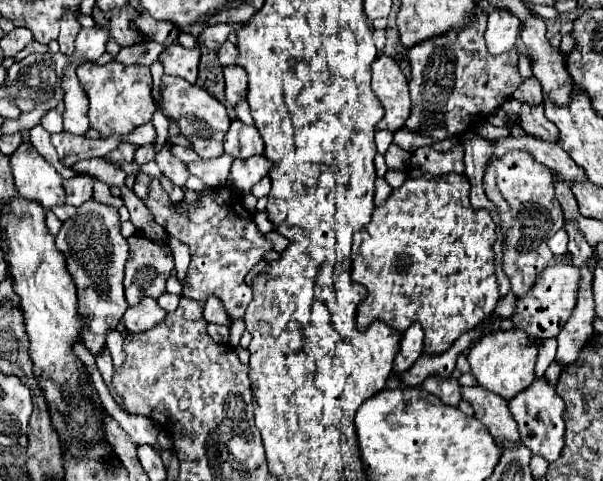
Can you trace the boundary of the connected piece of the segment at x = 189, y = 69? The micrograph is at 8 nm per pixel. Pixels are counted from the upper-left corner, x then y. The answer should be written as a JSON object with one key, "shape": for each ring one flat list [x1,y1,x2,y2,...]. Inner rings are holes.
{"shape":[[174,43,166,47,166,51,160,55,160,61,164,63,166,75,176,75,186,79,188,83,196,83,198,77,198,63,200,63,200,49,184,49,182,45]]}

